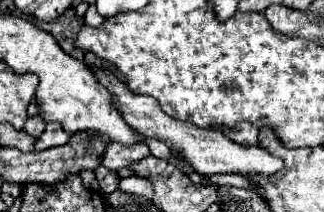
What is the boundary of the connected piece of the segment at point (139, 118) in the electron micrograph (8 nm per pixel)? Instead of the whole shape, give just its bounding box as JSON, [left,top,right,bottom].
[92,67,284,175]

